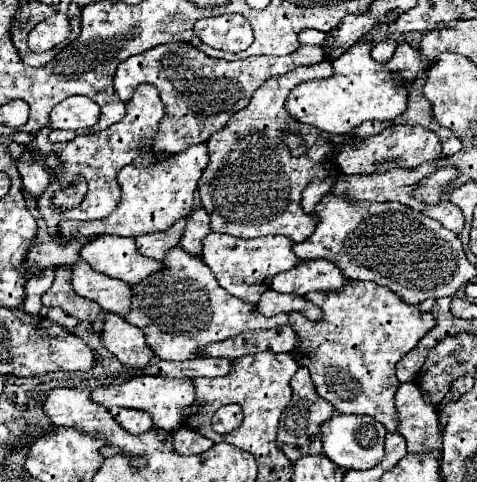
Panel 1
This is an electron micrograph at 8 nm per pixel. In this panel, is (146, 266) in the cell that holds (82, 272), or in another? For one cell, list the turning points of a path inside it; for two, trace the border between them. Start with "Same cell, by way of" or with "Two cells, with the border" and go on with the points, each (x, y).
Two cells, with the border (80, 259), (88, 262), (97, 272), (102, 272), (111, 278), (122, 280), (132, 287)

